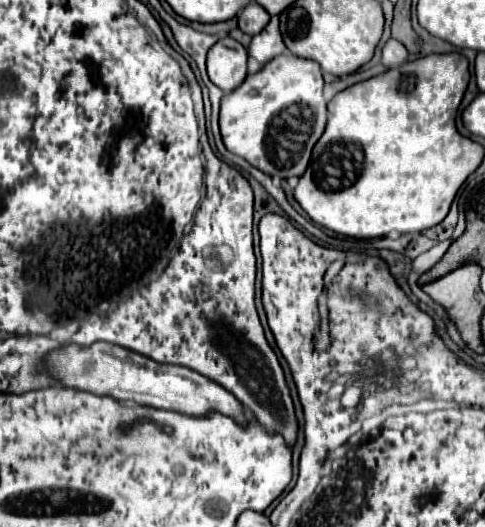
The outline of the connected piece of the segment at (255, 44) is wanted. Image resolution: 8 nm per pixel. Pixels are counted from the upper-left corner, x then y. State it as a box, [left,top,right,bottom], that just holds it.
[248,16,286,66]

